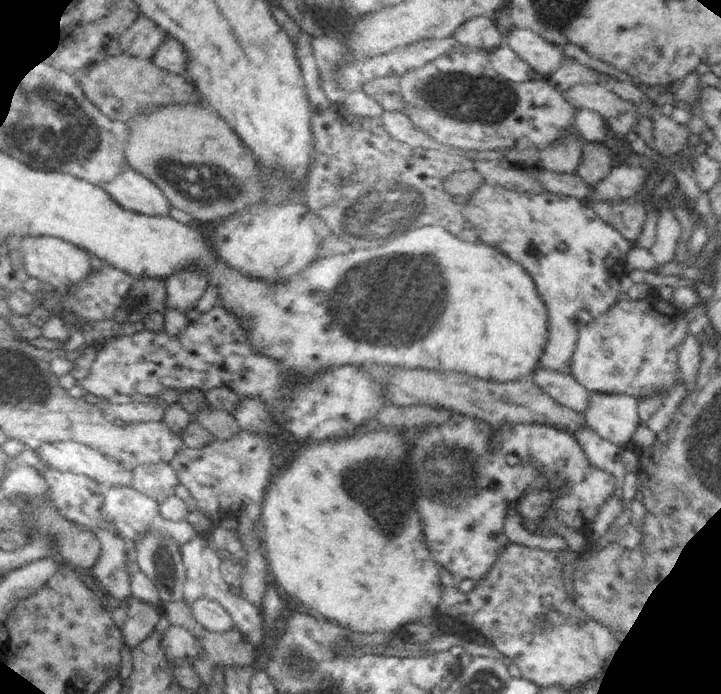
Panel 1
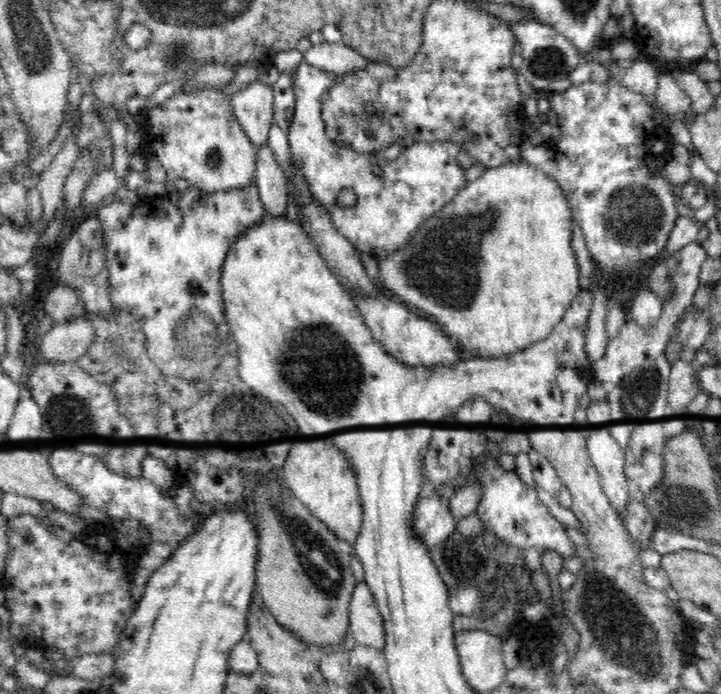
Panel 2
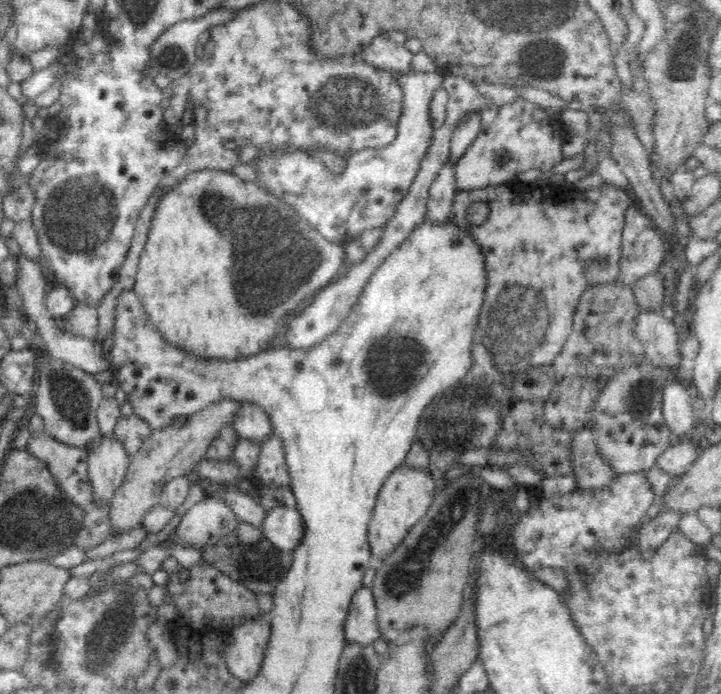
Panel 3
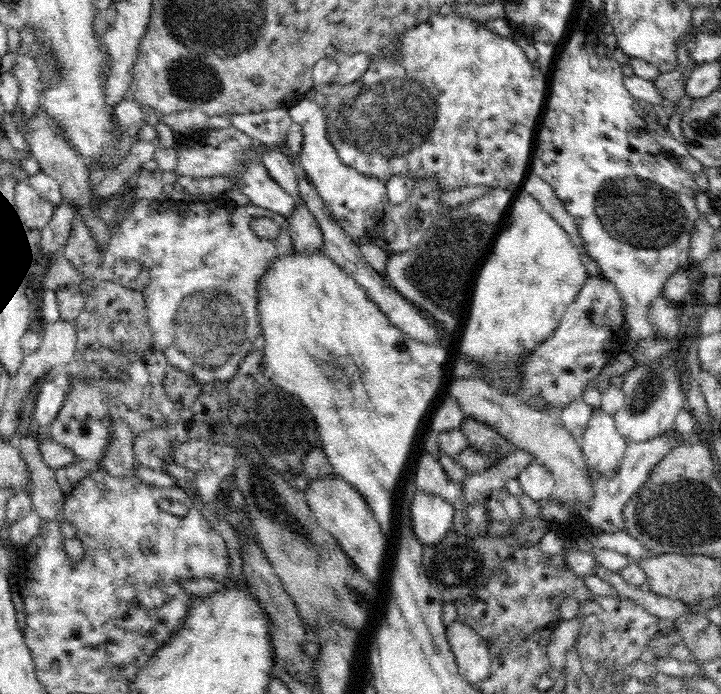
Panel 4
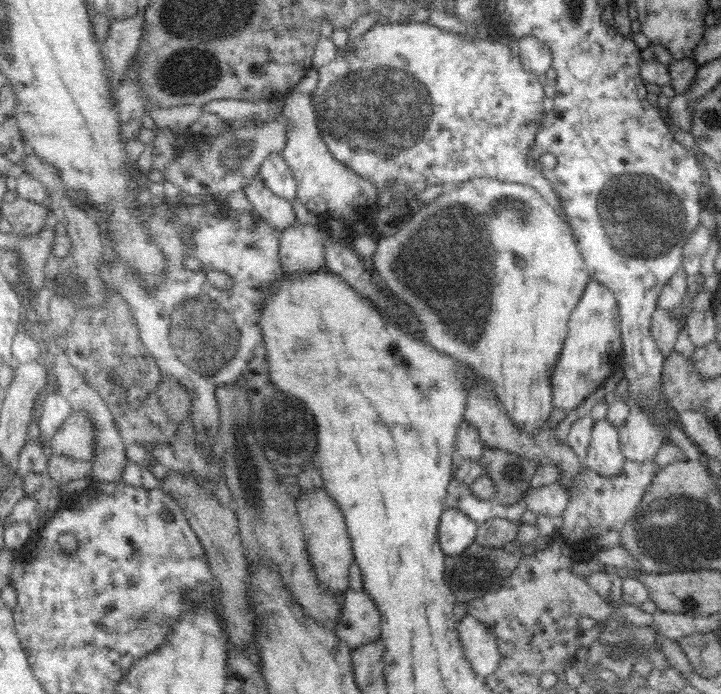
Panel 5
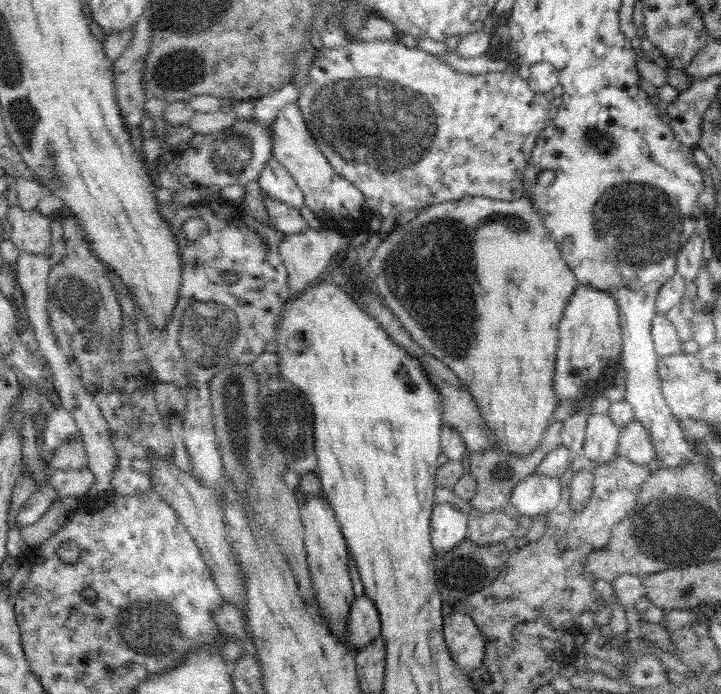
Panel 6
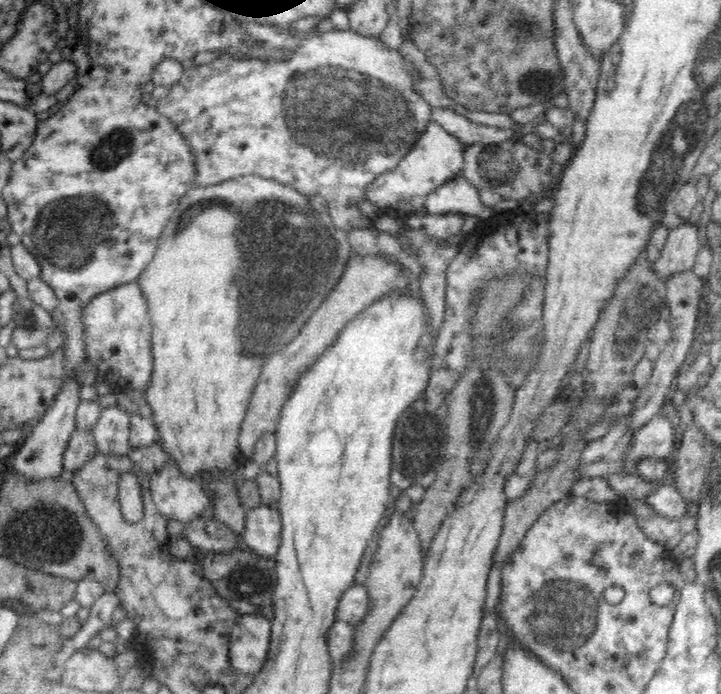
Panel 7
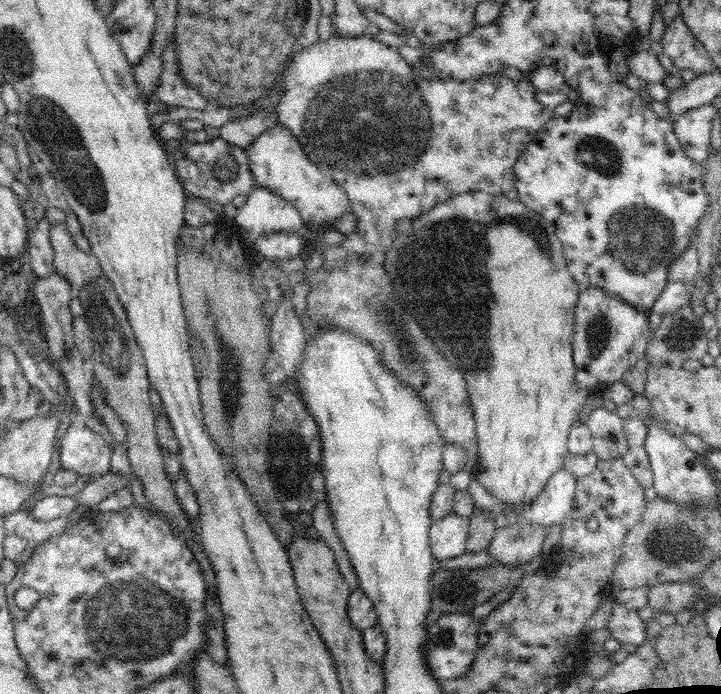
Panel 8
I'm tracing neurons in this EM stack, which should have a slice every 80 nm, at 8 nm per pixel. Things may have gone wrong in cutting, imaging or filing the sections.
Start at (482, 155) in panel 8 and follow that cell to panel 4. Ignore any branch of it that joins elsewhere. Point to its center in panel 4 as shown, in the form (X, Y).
(453, 98)

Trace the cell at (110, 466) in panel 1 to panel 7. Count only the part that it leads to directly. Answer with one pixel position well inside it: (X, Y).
(110, 433)

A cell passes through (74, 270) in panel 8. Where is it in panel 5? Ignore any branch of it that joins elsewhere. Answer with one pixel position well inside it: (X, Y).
(27, 218)

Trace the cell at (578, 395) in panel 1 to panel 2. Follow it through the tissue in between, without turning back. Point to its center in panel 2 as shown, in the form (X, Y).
(273, 188)

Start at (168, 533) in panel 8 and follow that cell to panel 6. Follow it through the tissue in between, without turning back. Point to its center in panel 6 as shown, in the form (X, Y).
(152, 587)

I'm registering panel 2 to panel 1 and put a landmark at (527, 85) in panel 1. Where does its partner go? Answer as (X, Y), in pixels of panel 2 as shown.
(34, 394)

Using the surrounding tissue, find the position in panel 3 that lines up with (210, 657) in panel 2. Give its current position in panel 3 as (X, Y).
(509, 674)

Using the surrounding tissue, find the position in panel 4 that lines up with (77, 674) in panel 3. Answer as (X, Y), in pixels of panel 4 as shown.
(639, 664)

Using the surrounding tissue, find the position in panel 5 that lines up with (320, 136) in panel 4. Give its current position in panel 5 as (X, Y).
(315, 120)

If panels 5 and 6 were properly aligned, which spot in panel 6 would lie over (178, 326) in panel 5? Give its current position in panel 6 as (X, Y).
(182, 322)

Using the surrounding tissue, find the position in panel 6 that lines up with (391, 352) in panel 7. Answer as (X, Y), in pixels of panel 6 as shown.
(329, 348)

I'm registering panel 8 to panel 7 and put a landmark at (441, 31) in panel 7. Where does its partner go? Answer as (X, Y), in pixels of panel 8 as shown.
(277, 18)

